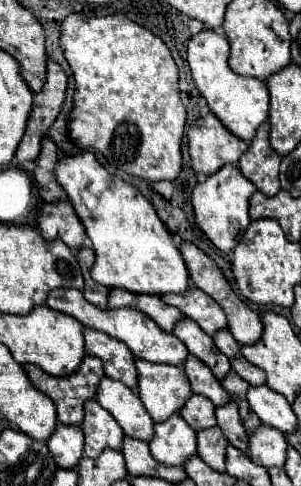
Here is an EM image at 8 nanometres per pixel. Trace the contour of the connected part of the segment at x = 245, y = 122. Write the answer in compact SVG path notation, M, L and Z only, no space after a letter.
M204 29L188 41L186 61L192 71L192 79L212 113L230 133L242 137L244 141L250 141L250 137L254 137L254 129L268 119L268 89L264 81L254 77L242 77L228 69L228 53L230 45L224 35L220 31Z

